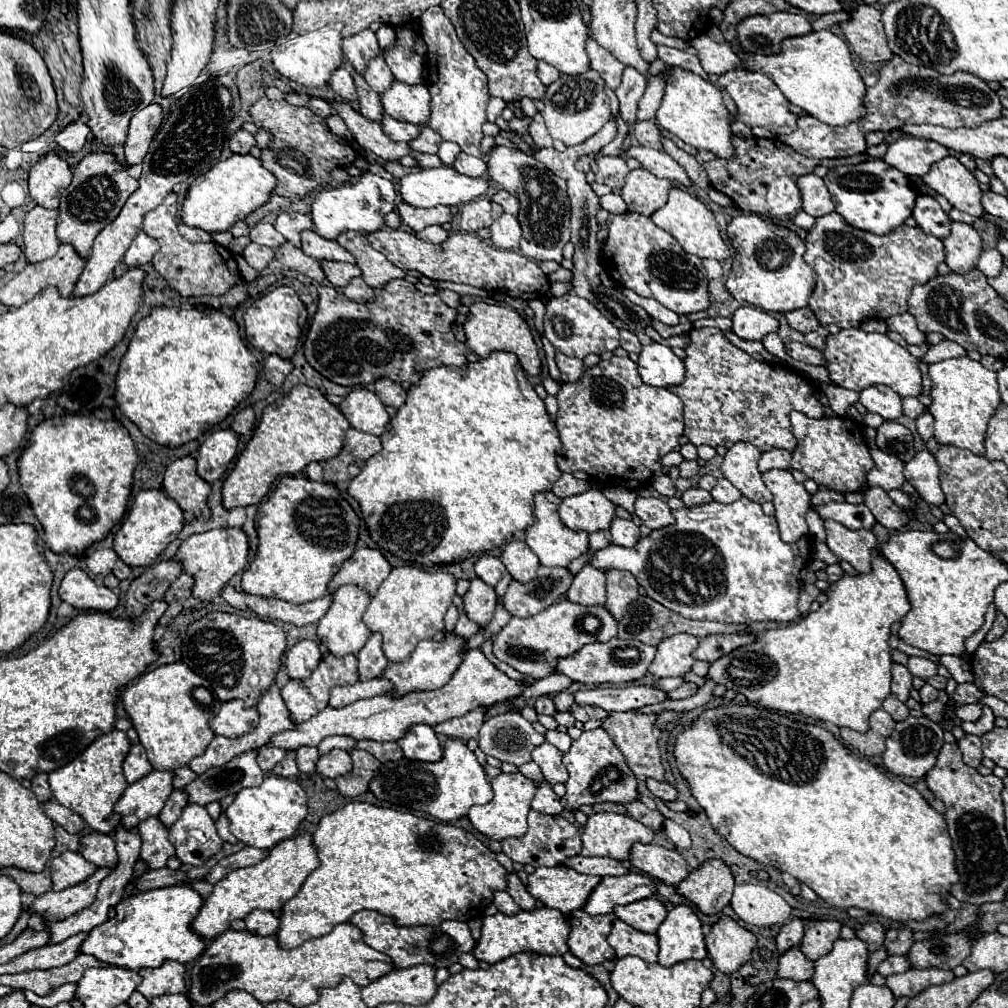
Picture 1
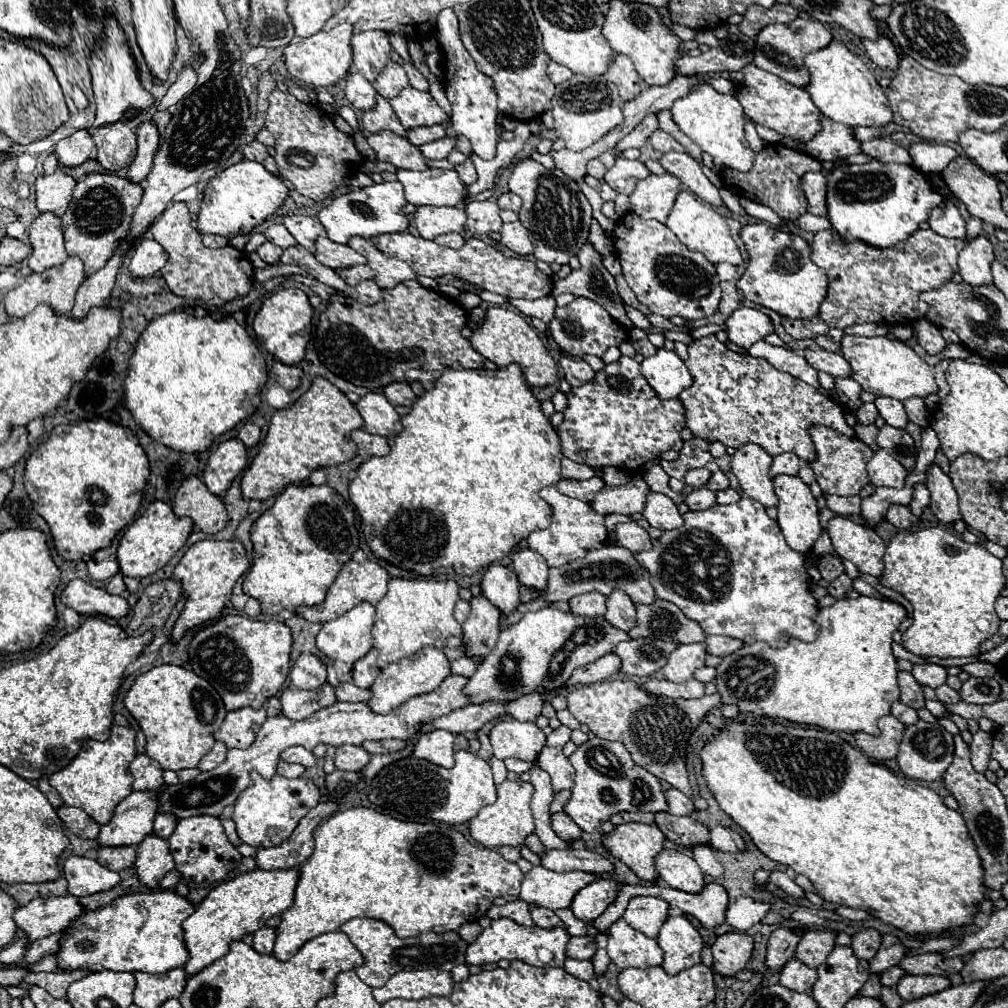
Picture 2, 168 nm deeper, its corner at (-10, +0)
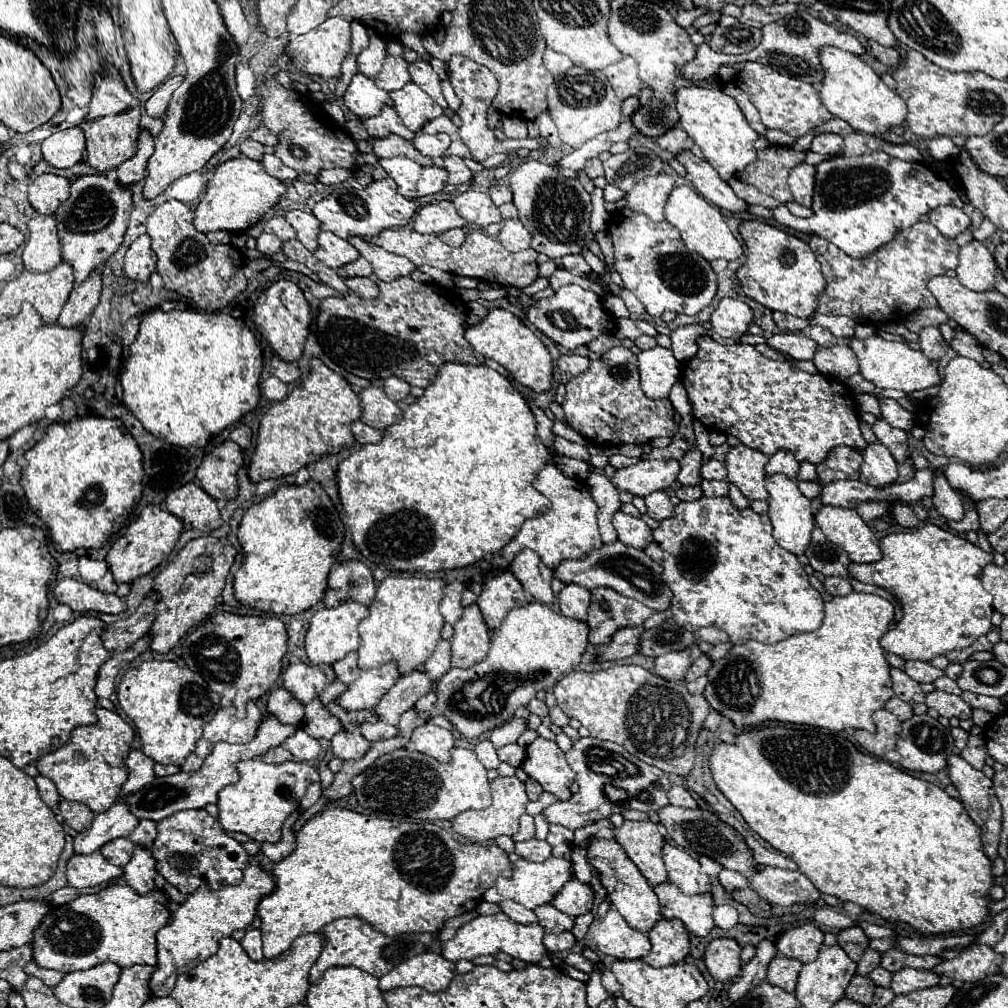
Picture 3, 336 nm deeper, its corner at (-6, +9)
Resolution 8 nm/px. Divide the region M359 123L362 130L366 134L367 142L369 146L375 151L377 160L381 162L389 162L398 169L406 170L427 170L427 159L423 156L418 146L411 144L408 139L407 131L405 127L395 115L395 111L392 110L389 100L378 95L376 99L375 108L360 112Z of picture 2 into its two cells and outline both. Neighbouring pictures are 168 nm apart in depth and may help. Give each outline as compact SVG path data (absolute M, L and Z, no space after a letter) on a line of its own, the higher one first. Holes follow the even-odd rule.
M378 95L376 99L375 108L360 112L359 123L362 130L366 135L377 134L383 130L389 130L402 138L408 139L407 131L405 127L395 115L395 111L392 110L389 100Z
M389 130L366 135L369 146L375 151L377 160L389 162L398 169L427 170L427 159L418 146Z

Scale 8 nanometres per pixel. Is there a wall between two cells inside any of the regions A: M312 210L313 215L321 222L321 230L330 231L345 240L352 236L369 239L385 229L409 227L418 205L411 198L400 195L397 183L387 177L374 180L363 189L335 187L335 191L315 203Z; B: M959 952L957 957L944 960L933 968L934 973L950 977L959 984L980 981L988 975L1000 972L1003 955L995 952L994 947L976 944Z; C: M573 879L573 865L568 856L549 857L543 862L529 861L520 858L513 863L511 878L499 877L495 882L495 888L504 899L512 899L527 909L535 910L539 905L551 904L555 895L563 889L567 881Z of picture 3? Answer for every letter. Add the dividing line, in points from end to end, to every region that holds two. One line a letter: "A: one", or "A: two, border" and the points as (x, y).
A: one
B: one
C: one

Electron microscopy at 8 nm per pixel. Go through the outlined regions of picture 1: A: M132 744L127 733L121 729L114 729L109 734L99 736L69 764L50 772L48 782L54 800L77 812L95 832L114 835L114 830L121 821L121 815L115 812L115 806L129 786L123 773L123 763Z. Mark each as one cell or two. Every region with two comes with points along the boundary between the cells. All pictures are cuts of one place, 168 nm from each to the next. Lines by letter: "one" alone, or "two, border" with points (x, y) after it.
A: one

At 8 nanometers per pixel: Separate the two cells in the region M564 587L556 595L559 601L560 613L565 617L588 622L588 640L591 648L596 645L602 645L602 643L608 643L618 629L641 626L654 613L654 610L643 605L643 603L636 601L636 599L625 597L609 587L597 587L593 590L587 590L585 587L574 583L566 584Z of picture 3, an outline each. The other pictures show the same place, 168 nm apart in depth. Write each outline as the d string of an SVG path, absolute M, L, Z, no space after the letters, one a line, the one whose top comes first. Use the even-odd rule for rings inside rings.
M574 583L566 584L556 598L560 613L572 619L588 620L588 610L591 605L590 590Z
M597 587L590 590L590 593L591 605L587 622L591 648L608 643L618 629L641 626L654 613L654 610L643 603L625 597L609 587Z

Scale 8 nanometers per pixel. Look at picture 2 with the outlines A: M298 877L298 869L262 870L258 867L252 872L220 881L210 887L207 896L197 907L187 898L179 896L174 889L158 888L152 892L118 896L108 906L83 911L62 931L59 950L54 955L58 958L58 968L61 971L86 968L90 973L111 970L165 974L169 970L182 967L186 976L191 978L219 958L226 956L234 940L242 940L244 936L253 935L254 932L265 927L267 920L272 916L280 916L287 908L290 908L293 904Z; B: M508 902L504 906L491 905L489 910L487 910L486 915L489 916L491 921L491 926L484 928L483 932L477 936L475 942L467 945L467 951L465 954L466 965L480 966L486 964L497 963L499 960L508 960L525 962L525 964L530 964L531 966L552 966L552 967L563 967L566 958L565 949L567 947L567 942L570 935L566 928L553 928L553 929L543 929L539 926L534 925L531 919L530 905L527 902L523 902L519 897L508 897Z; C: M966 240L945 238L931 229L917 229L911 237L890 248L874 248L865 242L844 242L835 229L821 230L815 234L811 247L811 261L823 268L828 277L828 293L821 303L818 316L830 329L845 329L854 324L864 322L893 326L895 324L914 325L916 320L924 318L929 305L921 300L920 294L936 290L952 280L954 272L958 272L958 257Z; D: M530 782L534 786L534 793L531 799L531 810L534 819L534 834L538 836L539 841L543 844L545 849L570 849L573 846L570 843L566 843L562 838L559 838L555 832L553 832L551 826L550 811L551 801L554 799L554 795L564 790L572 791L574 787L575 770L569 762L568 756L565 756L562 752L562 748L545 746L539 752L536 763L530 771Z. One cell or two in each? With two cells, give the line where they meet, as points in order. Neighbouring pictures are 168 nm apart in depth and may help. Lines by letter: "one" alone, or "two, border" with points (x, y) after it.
A: two, border (195, 907), (181, 925), (184, 945), (188, 951), (188, 958), (182, 967)
B: two, border (492, 921), (498, 917), (508, 917), (521, 925), (534, 925)
C: one
D: two, border (535, 763), (550, 778), (554, 794)

